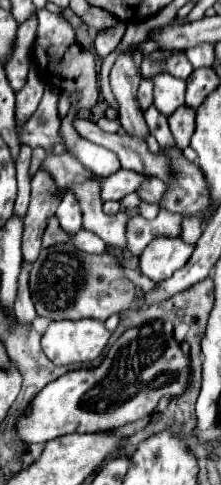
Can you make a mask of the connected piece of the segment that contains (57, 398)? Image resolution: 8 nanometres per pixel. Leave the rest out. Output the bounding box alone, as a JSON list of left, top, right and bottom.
[16,322,190,444]

